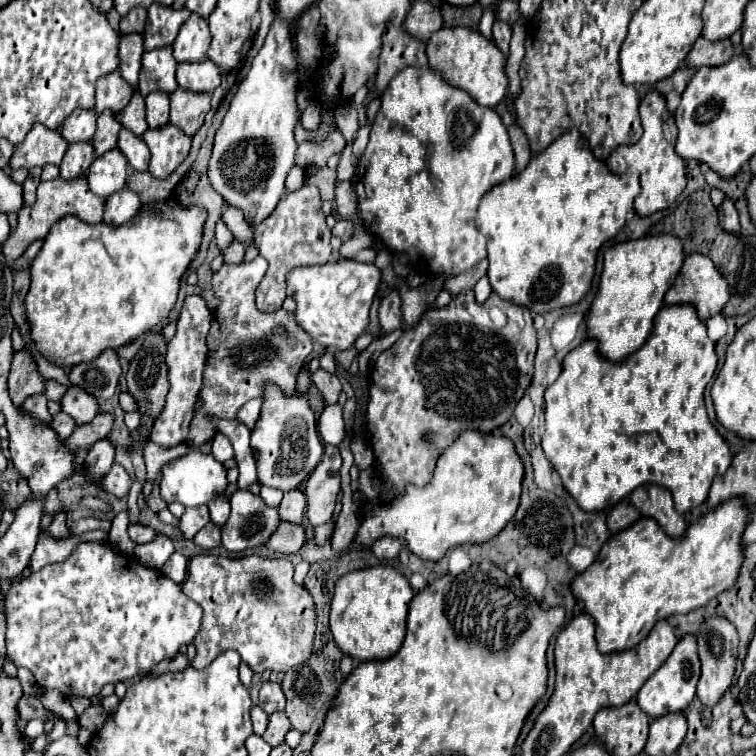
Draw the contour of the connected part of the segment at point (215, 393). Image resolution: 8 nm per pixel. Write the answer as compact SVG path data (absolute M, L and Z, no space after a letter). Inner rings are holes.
M245 262L245 264L223 264L217 272L213 272L211 286L213 286L213 294L219 300L219 304L215 308L211 330L209 330L209 336L207 336L207 348L209 350L207 350L207 362L205 362L205 380L203 380L203 388L199 392L201 408L195 412L195 416L191 420L189 436L183 442L187 446L199 448L201 444L213 440L215 434L217 434L217 428L207 418L215 416L215 418L235 420L239 408L247 400L251 400L251 398L263 398L265 384L275 384L287 396L291 396L295 392L297 374L299 374L305 358L313 350L313 340L307 336L305 330L299 328L299 324L293 320L291 312L285 312L285 310L261 312L255 306L255 290L257 290L257 286L261 282L261 276L265 274L265 268L267 268L267 264Z

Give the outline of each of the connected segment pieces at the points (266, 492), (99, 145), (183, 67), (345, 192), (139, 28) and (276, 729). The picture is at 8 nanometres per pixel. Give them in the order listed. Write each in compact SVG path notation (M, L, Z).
M261 486L259 496L263 498L263 502L265 502L267 506L277 508L277 506L279 506L279 502L281 502L281 498L283 498L283 492L281 492L281 490L277 490L277 488L267 488L267 486Z
M103 110L97 118L97 132L93 136L93 148L95 148L95 154L103 154L107 152L109 148L115 148L117 146L117 134L121 130L121 124L115 120L113 112L111 110Z
M205 58L203 62L183 62L177 68L179 86L193 92L213 92L221 84L221 70Z
M335 184L335 202L337 214L341 218L353 218L357 214L357 198L353 192L353 184Z
M125 16L121 18L121 32L123 34L129 34L129 32L143 32L143 24L145 24L145 18L137 18L137 16Z
M275 712L269 716L269 724L267 724L267 730L263 734L263 740L269 744L269 746L279 746L283 740L285 740L285 734L289 732L291 724L289 724L289 718L285 712Z

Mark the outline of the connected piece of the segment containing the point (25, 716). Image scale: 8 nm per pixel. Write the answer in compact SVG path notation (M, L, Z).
M21 696L17 702L17 712L23 722L29 722L33 718L45 720L45 716L47 716L47 708L43 708L43 704L35 696Z

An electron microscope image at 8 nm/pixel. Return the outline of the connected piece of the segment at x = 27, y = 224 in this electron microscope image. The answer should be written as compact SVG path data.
M79 176L75 180L63 180L63 178L55 178L55 180L49 180L49 182L41 182L39 188L37 188L37 200L33 206L23 206L19 210L19 224L17 224L17 230L5 240L3 244L3 254L9 262L17 260L25 250L27 246L33 242L33 240L43 240L51 226L55 222L59 222L63 216L77 216L81 218L83 222L87 224L97 224L103 220L103 206L105 206L105 200L101 200L101 196L93 194L89 190L89 184L87 184L87 178L85 176Z

